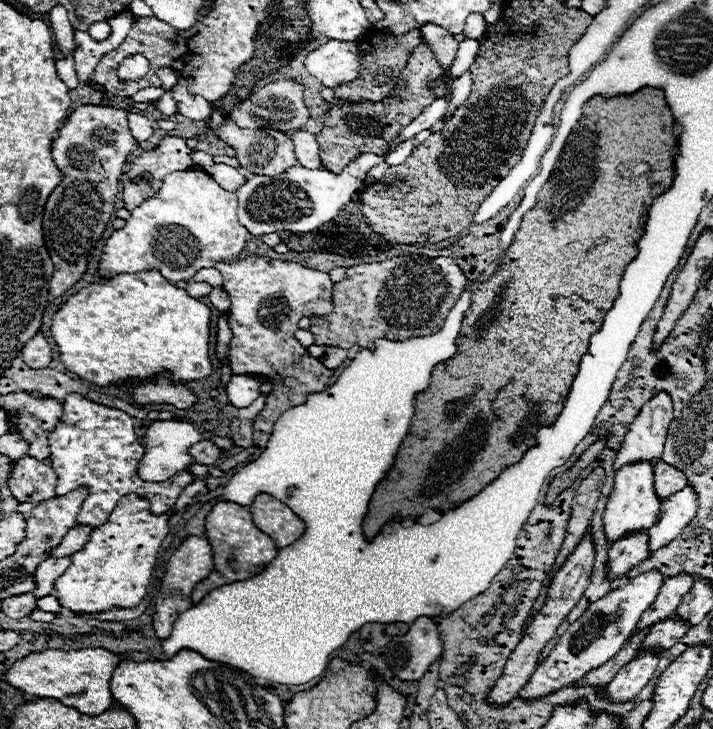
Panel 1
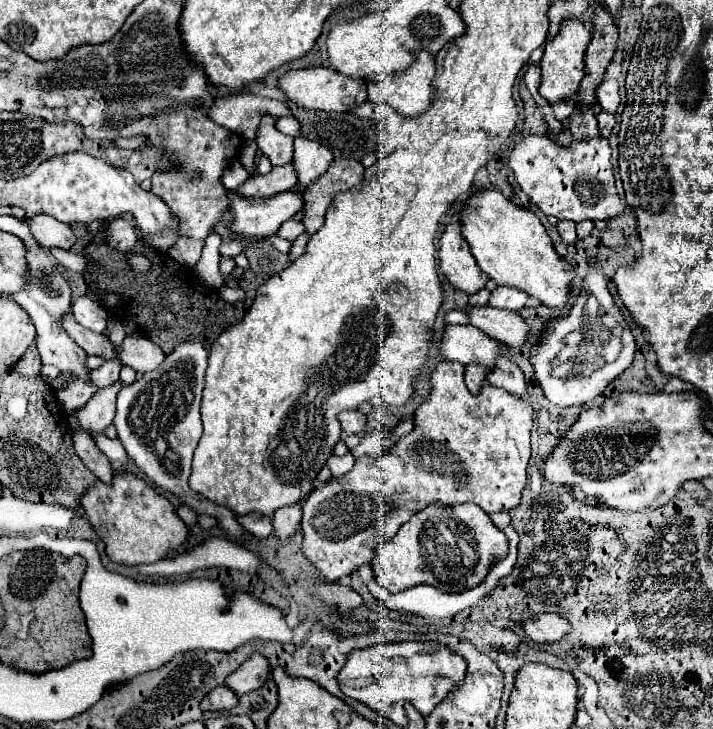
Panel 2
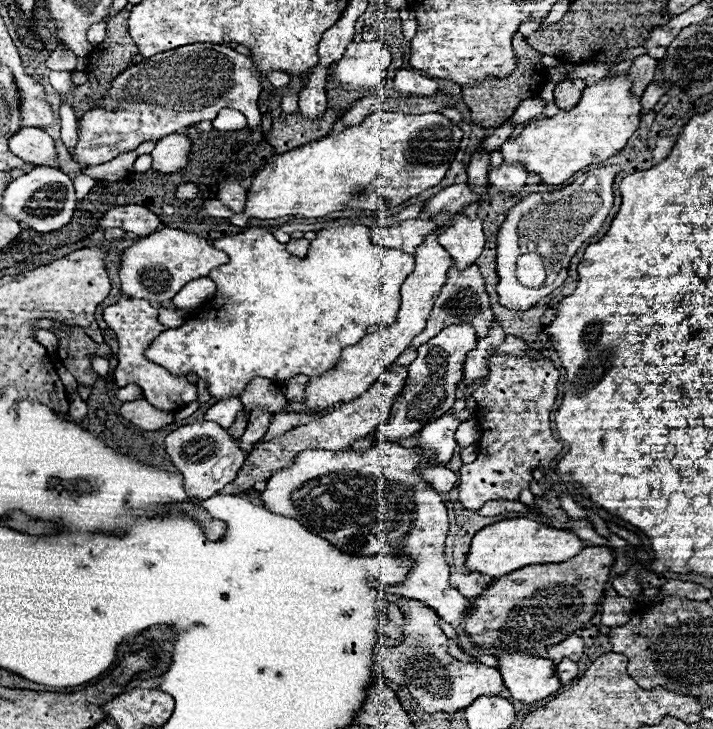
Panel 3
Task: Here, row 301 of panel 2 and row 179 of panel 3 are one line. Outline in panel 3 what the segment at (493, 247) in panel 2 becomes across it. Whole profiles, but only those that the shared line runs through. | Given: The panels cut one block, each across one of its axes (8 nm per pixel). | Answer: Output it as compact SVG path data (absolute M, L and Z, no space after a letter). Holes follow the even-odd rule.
M626 74L614 76L614 78L602 78L598 80L598 84L584 88L580 102L572 110L560 110L556 116L530 122L516 140L508 140L502 146L502 158L506 164L520 164L526 168L526 172L538 174L540 182L546 186L558 186L566 182L574 172L586 168L588 164L602 162L618 154L626 146L634 130L638 128L640 116L642 116L640 98L630 96L630 78L626 78Z

